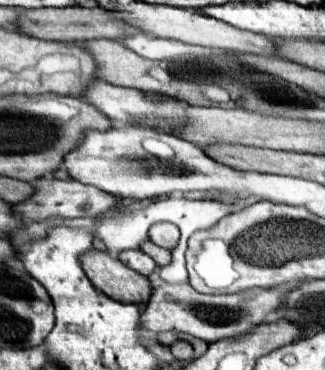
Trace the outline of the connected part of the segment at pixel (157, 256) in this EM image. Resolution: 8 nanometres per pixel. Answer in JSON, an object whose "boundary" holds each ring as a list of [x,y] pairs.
{"boundary":[[[146,241],[146,245],[142,245],[142,251],[148,253],[160,267],[164,267],[164,265],[168,265],[168,263],[172,261],[170,251],[168,251],[168,249],[162,249],[162,247],[158,247],[158,245],[154,245],[152,241]]]}

